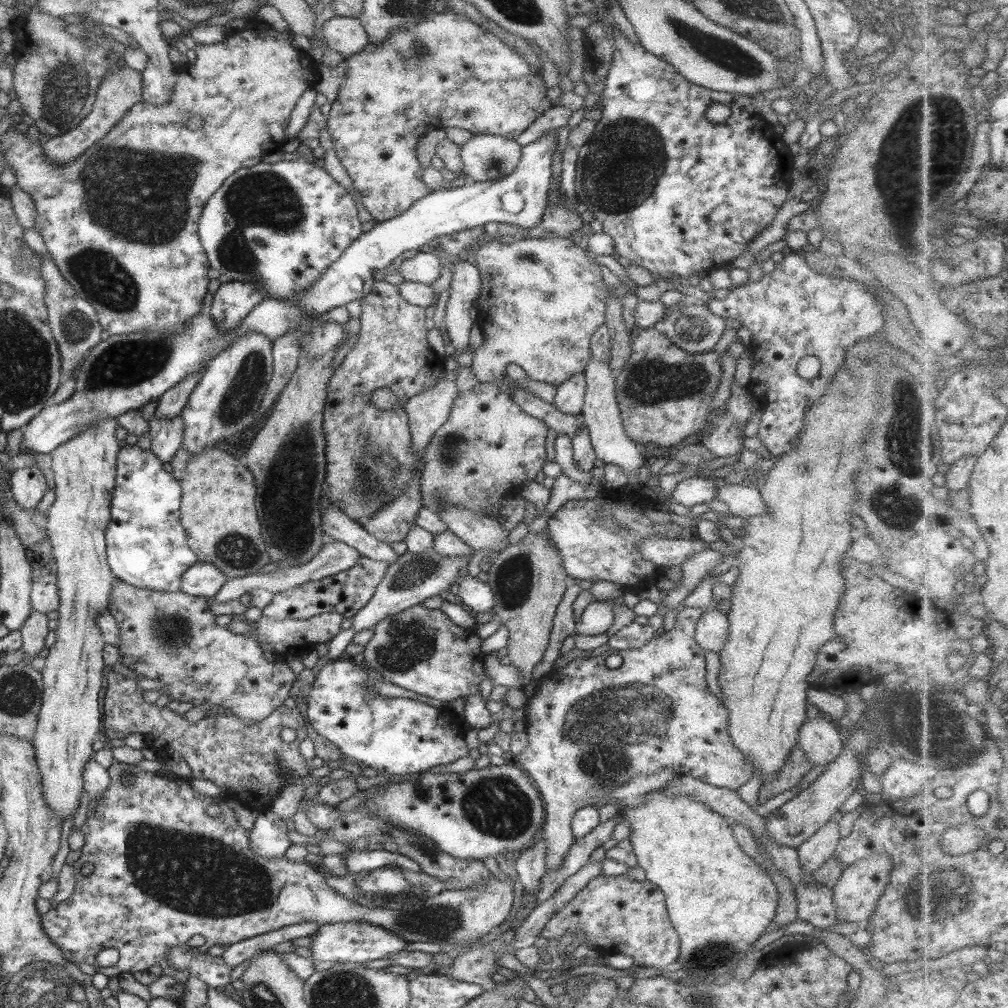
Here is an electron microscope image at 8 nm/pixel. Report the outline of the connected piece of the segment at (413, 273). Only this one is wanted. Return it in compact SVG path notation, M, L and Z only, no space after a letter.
M420 250L414 257L405 259L398 272L404 277L404 281L433 286L442 275L443 261L440 250Z

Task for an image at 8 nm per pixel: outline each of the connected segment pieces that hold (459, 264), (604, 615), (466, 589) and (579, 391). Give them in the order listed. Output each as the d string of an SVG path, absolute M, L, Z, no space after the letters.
M466 260L456 261L452 269L453 278L445 301L445 332L450 344L456 350L455 355L465 352L470 343L470 332L474 322L470 310L481 290L480 272Z
M595 600L588 604L582 616L575 619L575 632L593 637L596 634L604 634L612 626L613 622L614 610L612 604Z
M464 576L458 586L459 594L457 596L470 610L477 613L488 612L495 607L494 593L484 577Z
M575 374L557 387L553 406L564 414L580 416L584 407L585 390L585 374Z

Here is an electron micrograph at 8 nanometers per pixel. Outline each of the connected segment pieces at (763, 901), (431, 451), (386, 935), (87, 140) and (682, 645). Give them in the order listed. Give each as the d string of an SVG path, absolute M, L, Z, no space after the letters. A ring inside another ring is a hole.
M646 796L640 806L623 808L619 819L630 825L629 839L637 865L645 870L646 879L656 884L665 895L672 926L681 940L677 958L681 969L690 973L690 980L694 983L716 983L731 978L740 959L750 952L750 946L764 934L769 924L774 923L779 893L770 876L751 856L744 854L733 836L729 820L712 812L703 802L690 800L688 796Z
M497 382L492 383L476 383L476 385L471 389L460 393L456 397L456 402L452 404L452 410L450 410L450 416L447 422L444 422L438 430L432 435L430 442L426 445L423 452L424 466L421 472L421 485L419 488L422 497L422 506L431 510L432 512L441 512L441 508L445 504L455 504L455 506L460 506L462 508L467 508L468 510L473 510L474 512L481 512L485 506L494 510L492 514L489 514L492 519L499 517L499 510L501 508L501 502L505 497L510 495L517 496L520 495L526 480L534 480L538 476L538 472L543 470L546 460L546 451L544 448L544 442L546 442L546 436L548 436L549 426L542 421L529 416L526 412L520 409L518 404L512 402L512 399L505 393L500 392L498 389Z
M355 920L320 925L318 930L313 932L309 937L312 940L312 945L309 947L312 950L310 960L314 964L322 961L363 964L364 962L368 962L368 960L387 958L391 954L404 950L407 945L404 939L388 931L387 928Z
M127 65L120 66L120 69L114 71L112 75L106 74L102 84L98 87L91 113L84 117L84 120L81 120L80 124L77 124L77 127L70 132L66 132L62 136L51 137L47 142L44 142L43 154L47 160L53 164L67 164L69 160L82 156L93 144L102 140L130 108L140 102L142 87L142 74Z
M707 607L702 608L680 608L677 613L675 627L668 633L664 632L660 637L653 637L647 644L639 649L618 650L610 647L608 651L598 656L575 658L567 663L562 668L553 668L548 674L545 674L538 680L538 686L533 696L529 696L525 704L525 732L528 736L528 746L524 748L520 754L510 757L517 766L519 766L530 778L538 793L541 795L544 809L546 809L546 820L541 828L541 835L544 837L547 844L547 870L557 869L563 863L564 855L573 845L575 836L571 830L571 822L574 814L578 810L593 806L596 801L604 800L604 796L608 792L612 792L612 788L628 784L632 778L636 776L650 776L654 772L660 770L672 769L677 776L690 776L698 781L716 786L717 788L728 788L728 790L738 790L742 785L748 783L748 780L753 777L752 764L744 758L744 754L732 744L732 739L729 735L729 710L724 706L723 702L718 699L706 684L706 661L704 659L705 652L700 648L700 645L695 641L694 635L696 625L702 618L702 615L707 610ZM611 654L619 654L623 658L621 666L616 669L605 667L605 658Z

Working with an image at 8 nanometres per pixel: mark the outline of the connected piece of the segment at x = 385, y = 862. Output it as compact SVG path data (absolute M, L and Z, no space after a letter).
M384 848L381 850L371 850L370 852L367 850L351 851L345 858L345 863L350 873L357 873L358 871L371 872L377 868L400 868L412 872L422 871L420 865L408 858L408 856L388 852Z

